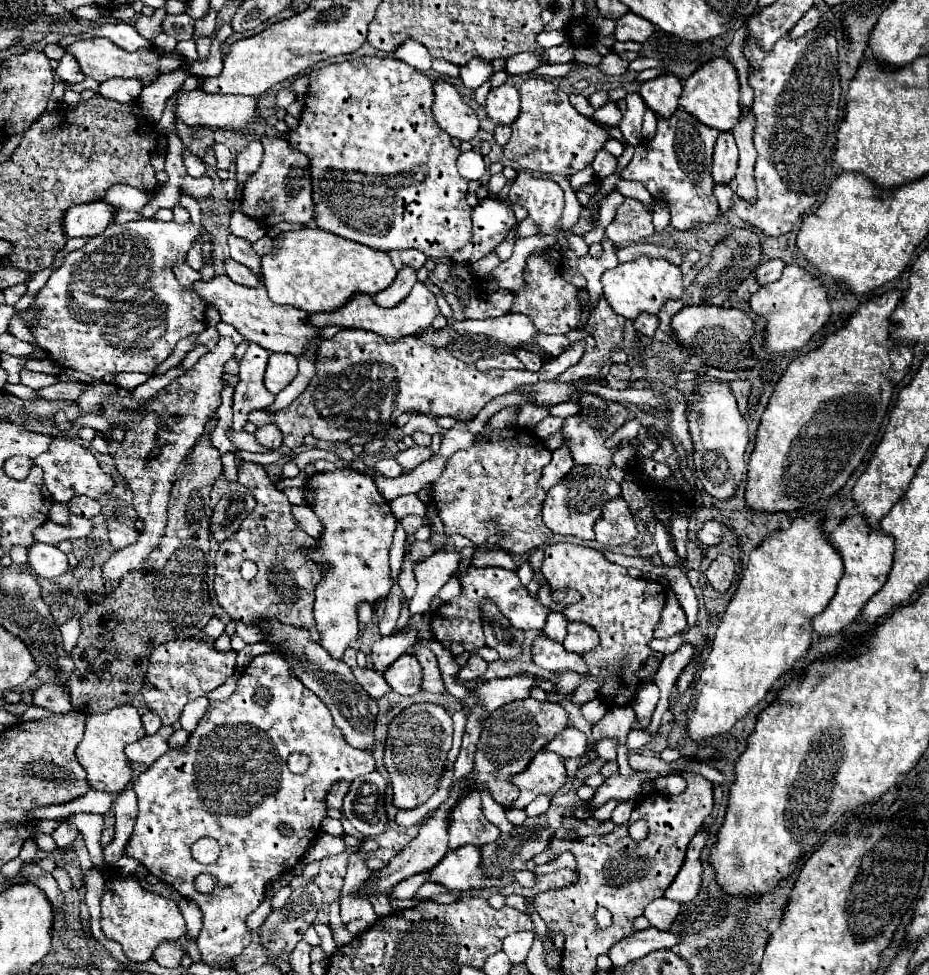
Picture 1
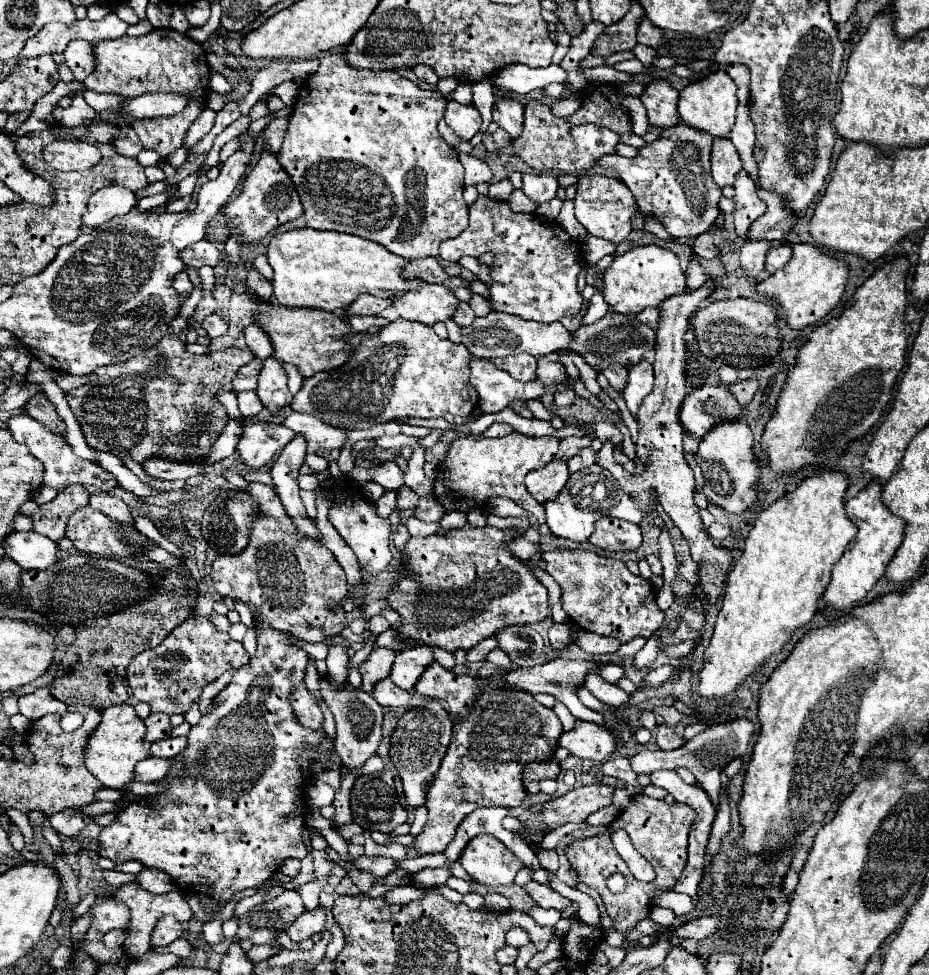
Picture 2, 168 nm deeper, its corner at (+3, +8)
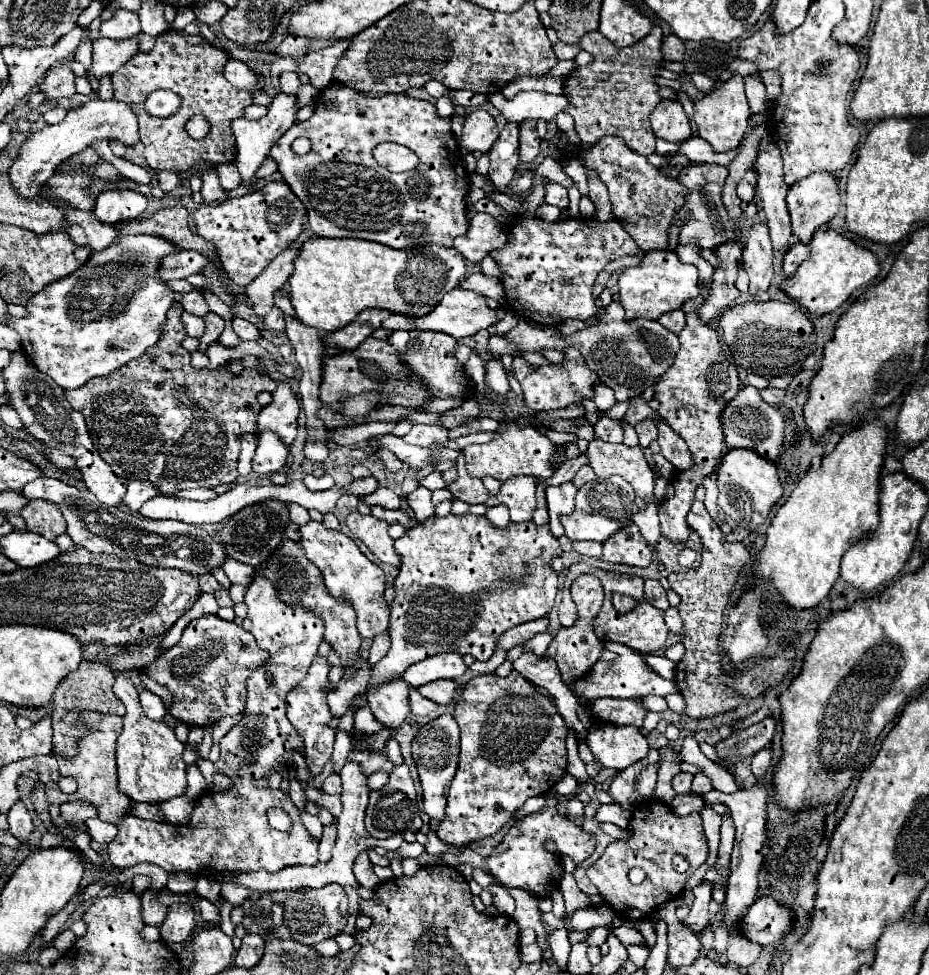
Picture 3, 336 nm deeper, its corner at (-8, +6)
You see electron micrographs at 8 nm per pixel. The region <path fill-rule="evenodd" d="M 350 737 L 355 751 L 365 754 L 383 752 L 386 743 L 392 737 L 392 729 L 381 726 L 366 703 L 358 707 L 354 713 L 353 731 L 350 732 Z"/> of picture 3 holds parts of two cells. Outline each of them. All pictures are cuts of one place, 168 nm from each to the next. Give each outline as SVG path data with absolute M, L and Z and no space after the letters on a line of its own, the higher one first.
M368 704L361 705L354 713L354 732L376 733L382 729L379 721L375 720Z
M382 726L380 731L376 733L362 733L362 732L350 732L352 740L352 747L355 751L364 752L369 754L372 752L383 752L386 743L392 737L392 729L387 726Z

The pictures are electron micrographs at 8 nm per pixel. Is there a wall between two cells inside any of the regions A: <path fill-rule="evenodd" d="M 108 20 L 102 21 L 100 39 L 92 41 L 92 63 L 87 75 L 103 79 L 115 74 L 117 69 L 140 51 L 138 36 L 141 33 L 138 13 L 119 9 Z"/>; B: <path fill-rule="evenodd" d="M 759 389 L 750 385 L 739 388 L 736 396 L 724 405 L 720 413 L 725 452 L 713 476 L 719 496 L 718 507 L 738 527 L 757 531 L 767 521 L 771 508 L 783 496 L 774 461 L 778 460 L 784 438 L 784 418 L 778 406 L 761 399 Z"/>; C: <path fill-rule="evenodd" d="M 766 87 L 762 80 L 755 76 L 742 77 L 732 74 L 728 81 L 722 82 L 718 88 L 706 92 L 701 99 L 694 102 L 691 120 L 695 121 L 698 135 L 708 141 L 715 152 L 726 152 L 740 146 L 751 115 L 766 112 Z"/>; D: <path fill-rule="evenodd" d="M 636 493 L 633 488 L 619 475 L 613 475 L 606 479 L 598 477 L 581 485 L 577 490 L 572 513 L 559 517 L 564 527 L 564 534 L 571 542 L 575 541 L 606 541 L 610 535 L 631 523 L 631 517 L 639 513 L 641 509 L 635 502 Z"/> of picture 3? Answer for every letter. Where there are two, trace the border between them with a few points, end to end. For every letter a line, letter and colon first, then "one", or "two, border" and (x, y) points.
A: two, border (137, 36), (122, 39), (101, 38)
B: two, border (728, 450), (733, 447), (752, 448), (773, 462)
C: two, border (744, 77), (744, 93), (752, 114)
D: one

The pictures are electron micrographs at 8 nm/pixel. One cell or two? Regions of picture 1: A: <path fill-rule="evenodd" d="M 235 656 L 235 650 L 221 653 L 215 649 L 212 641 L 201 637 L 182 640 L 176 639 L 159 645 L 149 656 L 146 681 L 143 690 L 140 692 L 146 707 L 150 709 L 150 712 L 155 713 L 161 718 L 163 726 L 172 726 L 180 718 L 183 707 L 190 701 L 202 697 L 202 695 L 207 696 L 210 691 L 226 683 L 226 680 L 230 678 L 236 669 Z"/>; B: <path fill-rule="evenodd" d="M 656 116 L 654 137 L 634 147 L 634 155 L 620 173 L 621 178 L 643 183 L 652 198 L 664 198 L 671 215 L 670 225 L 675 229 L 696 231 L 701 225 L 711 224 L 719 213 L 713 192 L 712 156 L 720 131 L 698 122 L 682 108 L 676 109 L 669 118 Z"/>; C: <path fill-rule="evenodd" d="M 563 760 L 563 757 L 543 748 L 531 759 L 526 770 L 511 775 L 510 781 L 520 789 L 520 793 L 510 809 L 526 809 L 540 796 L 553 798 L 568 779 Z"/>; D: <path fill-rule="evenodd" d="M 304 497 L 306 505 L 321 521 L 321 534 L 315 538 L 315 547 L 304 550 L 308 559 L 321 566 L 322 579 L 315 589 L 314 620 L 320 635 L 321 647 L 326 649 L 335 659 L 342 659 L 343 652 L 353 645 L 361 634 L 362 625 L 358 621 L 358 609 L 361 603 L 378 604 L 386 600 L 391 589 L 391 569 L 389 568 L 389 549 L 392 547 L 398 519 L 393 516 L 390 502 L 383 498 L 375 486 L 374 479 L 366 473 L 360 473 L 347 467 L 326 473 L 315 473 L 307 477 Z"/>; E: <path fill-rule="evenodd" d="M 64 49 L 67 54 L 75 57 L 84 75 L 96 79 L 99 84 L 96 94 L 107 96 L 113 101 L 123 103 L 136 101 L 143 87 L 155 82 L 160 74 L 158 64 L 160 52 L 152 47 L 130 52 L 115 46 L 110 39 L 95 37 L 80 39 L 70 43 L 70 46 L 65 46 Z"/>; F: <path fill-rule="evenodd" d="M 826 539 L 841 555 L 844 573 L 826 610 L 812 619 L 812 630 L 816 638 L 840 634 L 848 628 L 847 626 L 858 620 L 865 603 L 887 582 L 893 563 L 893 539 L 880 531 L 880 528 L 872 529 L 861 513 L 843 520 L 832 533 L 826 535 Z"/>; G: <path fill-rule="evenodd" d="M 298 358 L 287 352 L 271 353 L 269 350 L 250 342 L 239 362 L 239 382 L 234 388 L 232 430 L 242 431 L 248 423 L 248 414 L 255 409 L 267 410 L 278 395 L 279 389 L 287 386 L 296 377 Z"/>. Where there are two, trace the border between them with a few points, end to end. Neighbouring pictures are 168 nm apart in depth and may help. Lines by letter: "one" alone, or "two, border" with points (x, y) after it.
A: one
B: one
C: one
D: one
E: two, border (99, 84), (111, 76), (125, 76), (136, 77), (144, 85)
F: one
G: two, border (271, 353), (265, 364), (263, 384), (275, 395)

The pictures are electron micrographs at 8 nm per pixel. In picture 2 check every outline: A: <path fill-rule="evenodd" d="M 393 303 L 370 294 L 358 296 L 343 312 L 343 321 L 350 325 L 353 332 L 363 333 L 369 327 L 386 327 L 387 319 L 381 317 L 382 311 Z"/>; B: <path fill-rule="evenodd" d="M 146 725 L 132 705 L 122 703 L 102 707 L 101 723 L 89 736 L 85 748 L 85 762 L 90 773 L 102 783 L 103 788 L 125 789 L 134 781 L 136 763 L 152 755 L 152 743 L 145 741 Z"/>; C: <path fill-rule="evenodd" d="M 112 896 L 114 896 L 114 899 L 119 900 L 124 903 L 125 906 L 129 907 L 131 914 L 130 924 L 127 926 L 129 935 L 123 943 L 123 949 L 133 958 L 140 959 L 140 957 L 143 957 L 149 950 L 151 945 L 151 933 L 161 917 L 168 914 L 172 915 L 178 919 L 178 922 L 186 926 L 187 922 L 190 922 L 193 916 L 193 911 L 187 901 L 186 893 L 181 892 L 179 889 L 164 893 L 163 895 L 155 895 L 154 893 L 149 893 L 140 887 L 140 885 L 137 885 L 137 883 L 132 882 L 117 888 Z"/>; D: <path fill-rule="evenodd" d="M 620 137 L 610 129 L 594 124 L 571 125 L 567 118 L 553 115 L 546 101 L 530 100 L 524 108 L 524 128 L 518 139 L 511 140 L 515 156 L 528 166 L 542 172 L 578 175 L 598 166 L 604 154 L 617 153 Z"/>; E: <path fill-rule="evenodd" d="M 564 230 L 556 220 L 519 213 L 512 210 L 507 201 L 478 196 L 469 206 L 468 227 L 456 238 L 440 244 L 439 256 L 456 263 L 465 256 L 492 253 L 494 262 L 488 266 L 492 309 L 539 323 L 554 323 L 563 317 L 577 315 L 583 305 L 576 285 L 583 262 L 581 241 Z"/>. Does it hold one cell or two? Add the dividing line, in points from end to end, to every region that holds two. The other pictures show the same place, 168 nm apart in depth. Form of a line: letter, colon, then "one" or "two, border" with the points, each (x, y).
A: two, border (379, 315), (361, 315), (343, 317)
B: one
C: one
D: one
E: one

